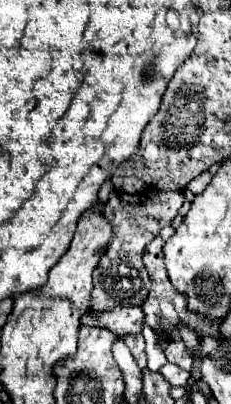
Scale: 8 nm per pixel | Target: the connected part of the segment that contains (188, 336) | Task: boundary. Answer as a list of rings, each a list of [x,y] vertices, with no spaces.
[[[178,325],[178,330],[181,334],[182,340],[185,343],[186,348],[192,351],[194,346],[197,344],[197,335],[186,325]]]

